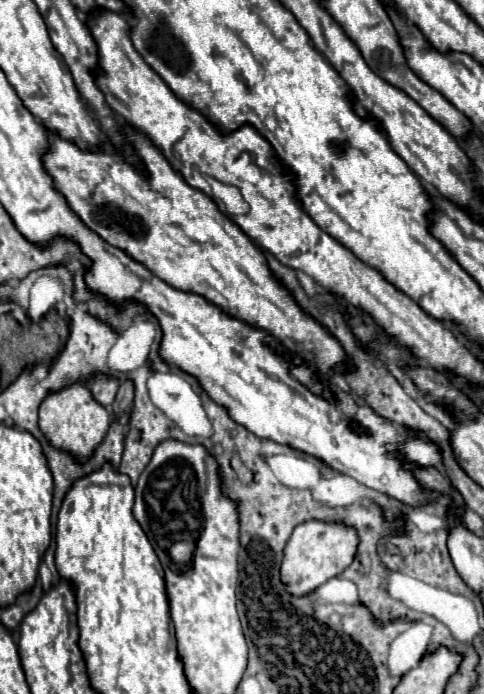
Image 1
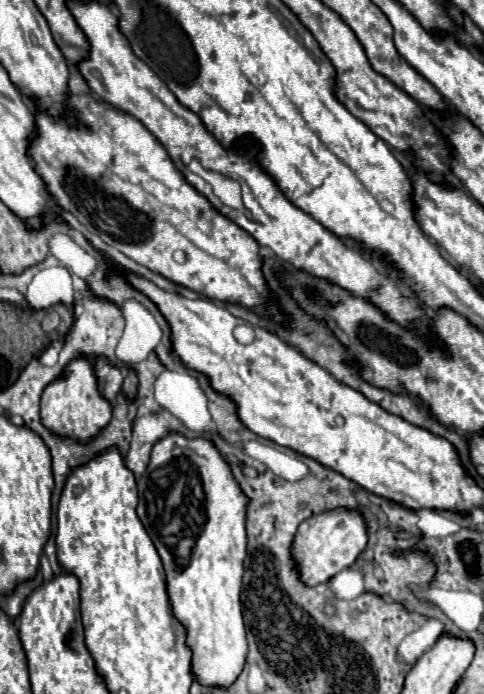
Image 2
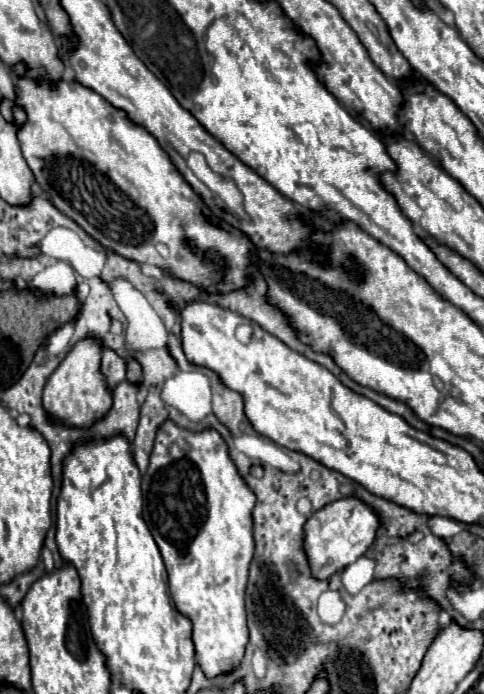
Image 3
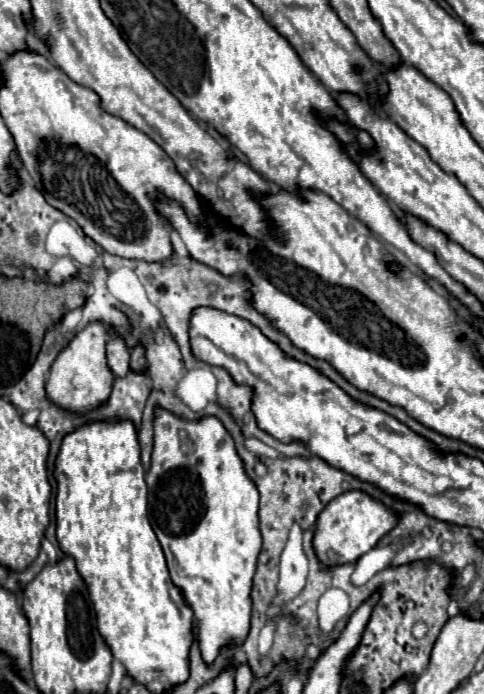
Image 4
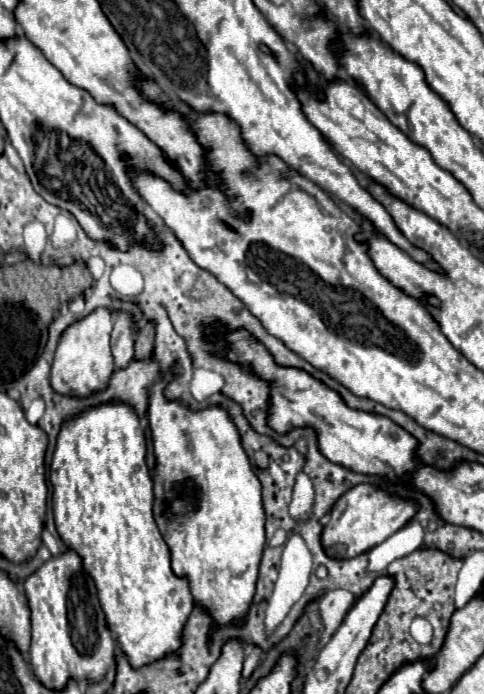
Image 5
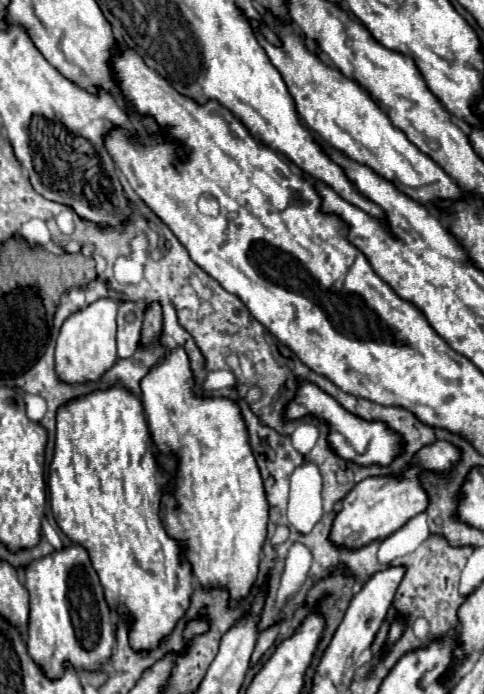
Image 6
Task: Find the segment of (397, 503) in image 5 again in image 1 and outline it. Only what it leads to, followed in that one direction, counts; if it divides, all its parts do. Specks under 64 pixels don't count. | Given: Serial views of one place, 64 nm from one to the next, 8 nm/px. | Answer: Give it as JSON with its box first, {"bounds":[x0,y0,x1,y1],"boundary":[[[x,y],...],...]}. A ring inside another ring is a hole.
{"bounds":[280,520,358,596],"boundary":[[[318,520],[304,522],[294,528],[290,540],[284,548],[284,560],[280,566],[280,582],[292,596],[306,596],[308,592],[316,590],[330,578],[338,576],[348,568],[348,564],[354,560],[358,546],[358,536],[354,528],[348,528],[344,524],[326,524]]]}

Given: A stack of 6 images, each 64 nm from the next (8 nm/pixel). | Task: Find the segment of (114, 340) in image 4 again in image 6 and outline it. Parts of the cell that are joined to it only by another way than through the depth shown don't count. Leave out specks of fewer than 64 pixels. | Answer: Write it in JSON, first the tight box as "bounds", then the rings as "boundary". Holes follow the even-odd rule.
{"bounds":[116,302,144,358],"boundary":[[[122,302],[118,308],[118,332],[116,332],[116,350],[118,358],[130,358],[140,340],[140,330],[142,330],[142,320],[144,320],[144,308],[138,308],[132,302]]]}

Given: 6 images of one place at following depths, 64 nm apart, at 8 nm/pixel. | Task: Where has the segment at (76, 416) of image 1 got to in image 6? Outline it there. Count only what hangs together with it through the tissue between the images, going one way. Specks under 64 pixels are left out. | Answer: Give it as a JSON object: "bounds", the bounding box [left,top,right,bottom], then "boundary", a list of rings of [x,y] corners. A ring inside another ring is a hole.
{"bounds":[56,298,118,384],"boundary":[[[102,298],[88,308],[72,314],[60,328],[56,342],[56,374],[66,384],[98,382],[106,370],[114,366],[116,356],[116,312],[118,302]]]}

